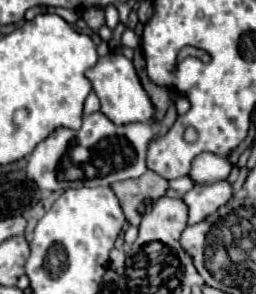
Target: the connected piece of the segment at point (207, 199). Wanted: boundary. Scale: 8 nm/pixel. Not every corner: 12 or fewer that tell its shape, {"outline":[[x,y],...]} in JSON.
{"outline":[[228,181],[194,185],[182,195],[188,225],[204,221],[232,197]]}

